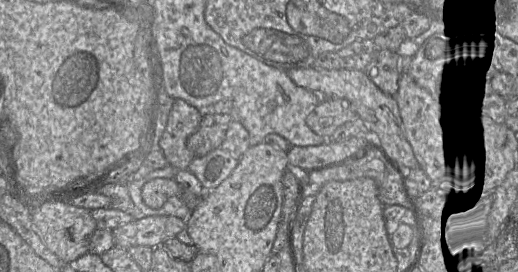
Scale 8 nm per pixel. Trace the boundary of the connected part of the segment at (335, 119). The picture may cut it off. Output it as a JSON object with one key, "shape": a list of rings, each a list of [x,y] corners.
{"shape":[[[329,98],[307,116],[306,124],[314,133],[329,138],[339,126],[357,117],[347,100]]]}

